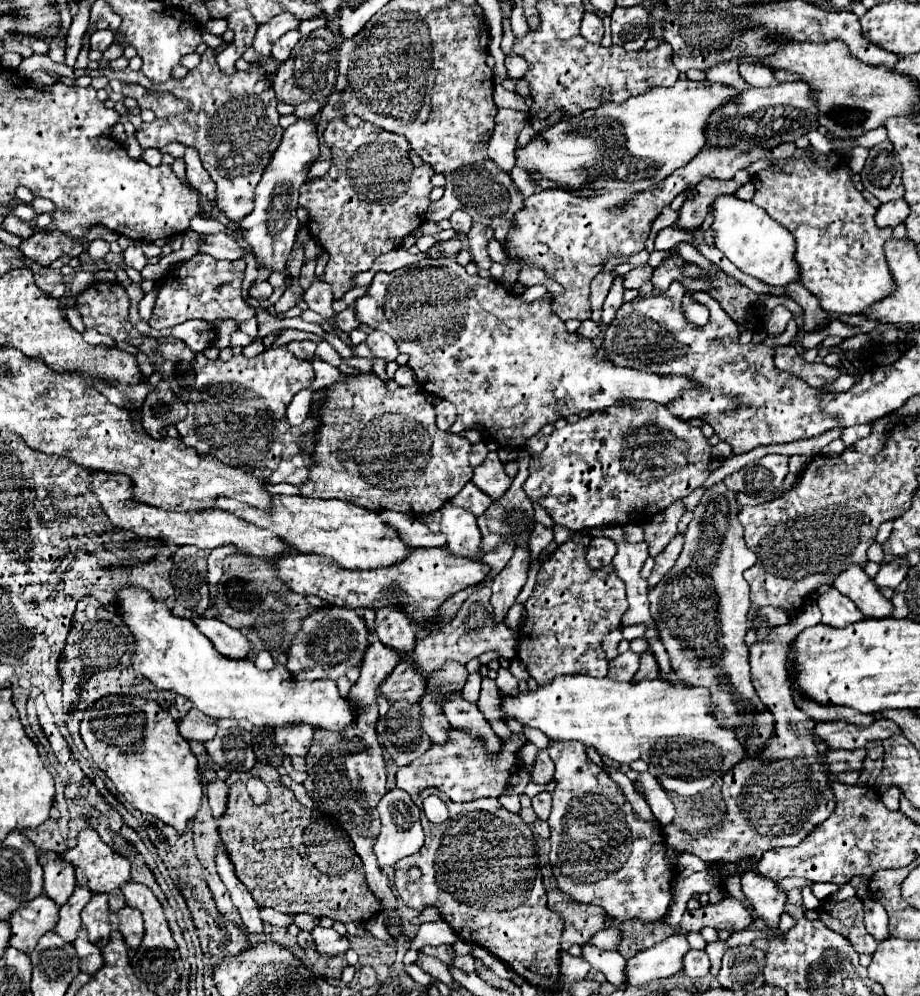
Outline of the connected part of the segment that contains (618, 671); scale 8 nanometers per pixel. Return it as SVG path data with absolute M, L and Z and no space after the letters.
M632 651L618 655L616 659L610 661L608 677L614 681L632 681L634 673L638 671L638 659L640 659L640 655L632 653Z

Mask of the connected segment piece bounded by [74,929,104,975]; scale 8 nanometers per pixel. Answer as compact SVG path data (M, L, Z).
M80 929L80 935L78 935L78 939L74 941L74 947L76 947L78 957L80 957L80 971L82 971L82 973L94 975L94 973L104 965L102 951L100 951L100 947L96 947L94 943L88 941L86 929Z

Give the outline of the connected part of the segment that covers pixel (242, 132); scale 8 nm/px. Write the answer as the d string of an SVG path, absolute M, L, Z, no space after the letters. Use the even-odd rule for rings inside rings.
M206 49L200 65L188 71L188 75L178 81L178 87L172 89L176 97L190 99L190 111L176 117L142 123L136 133L136 139L144 149L160 149L174 141L184 147L194 147L204 169L218 187L214 199L216 207L232 221L242 221L246 213L254 209L254 189L262 179L266 161L270 161L284 131L278 125L280 115L276 111L276 95L262 73L262 65L252 65L252 71L238 71L230 77L218 69L214 49Z

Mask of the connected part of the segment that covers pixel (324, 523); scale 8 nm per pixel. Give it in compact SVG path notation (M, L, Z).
M274 495L274 509L270 513L262 509L254 509L236 499L214 501L218 509L230 511L244 521L254 525L262 525L278 533L288 545L294 545L298 553L318 553L332 557L342 563L346 569L378 569L402 563L408 557L410 545L406 545L398 531L382 521L378 511L370 511L352 503L344 503L338 499L308 499L304 495Z

